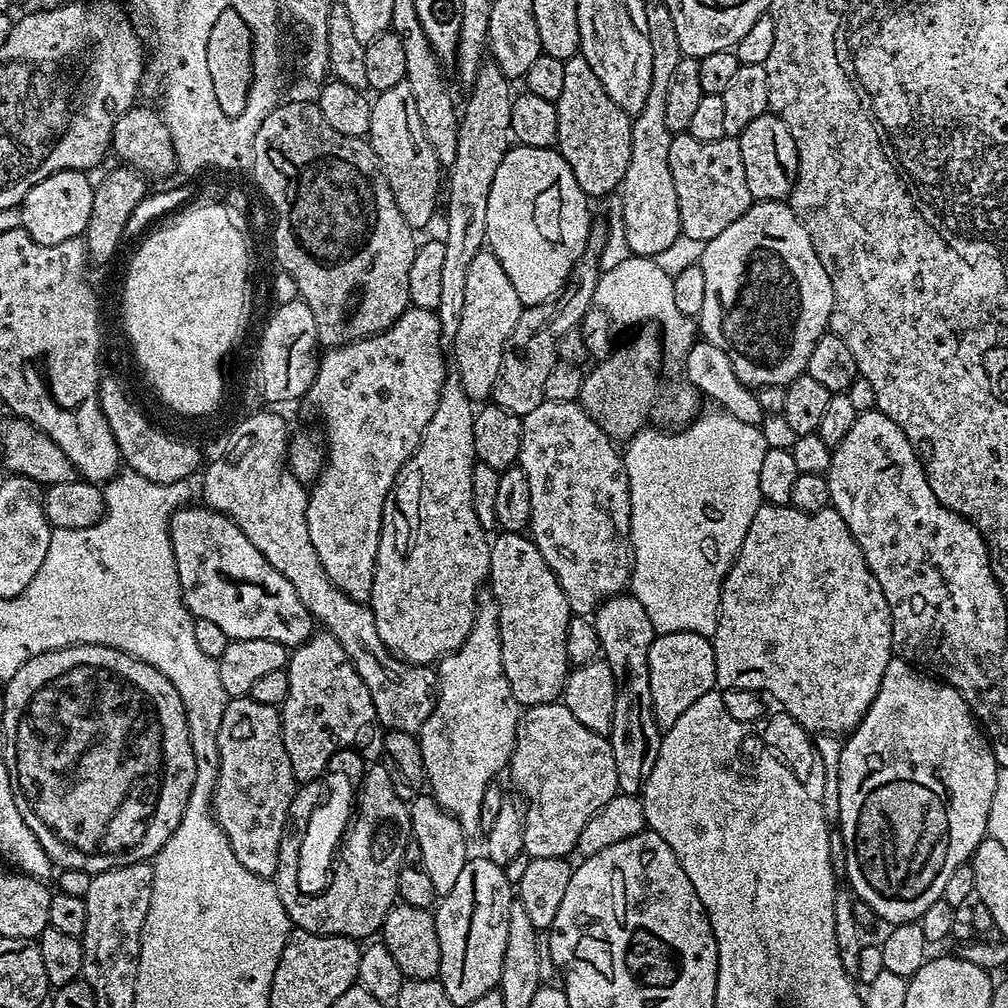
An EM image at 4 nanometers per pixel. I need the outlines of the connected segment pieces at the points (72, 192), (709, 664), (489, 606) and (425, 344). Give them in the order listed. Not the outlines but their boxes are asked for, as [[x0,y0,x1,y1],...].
[[18,170,94,246],[650,632,716,722],[418,591,522,838],[306,306,446,602]]

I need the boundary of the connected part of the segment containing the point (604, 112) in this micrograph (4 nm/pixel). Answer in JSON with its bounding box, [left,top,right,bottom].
[555,55,632,197]

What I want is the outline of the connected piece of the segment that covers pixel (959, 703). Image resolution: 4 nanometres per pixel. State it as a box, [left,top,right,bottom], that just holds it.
[834,658,998,925]

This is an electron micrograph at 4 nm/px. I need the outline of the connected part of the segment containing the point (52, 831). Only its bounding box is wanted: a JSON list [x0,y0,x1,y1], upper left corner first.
[2,644,194,874]

